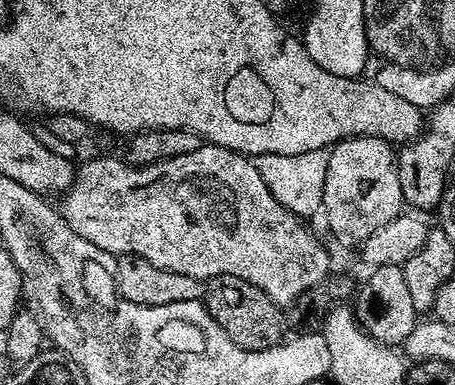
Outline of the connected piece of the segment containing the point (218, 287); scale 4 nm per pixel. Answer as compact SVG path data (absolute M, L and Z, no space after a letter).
M234 276L213 278L207 283L202 301L208 307L208 315L220 325L222 332L242 348L268 350L285 341L286 318L281 307L276 306L266 292L254 288L254 284L246 284L246 280Z

